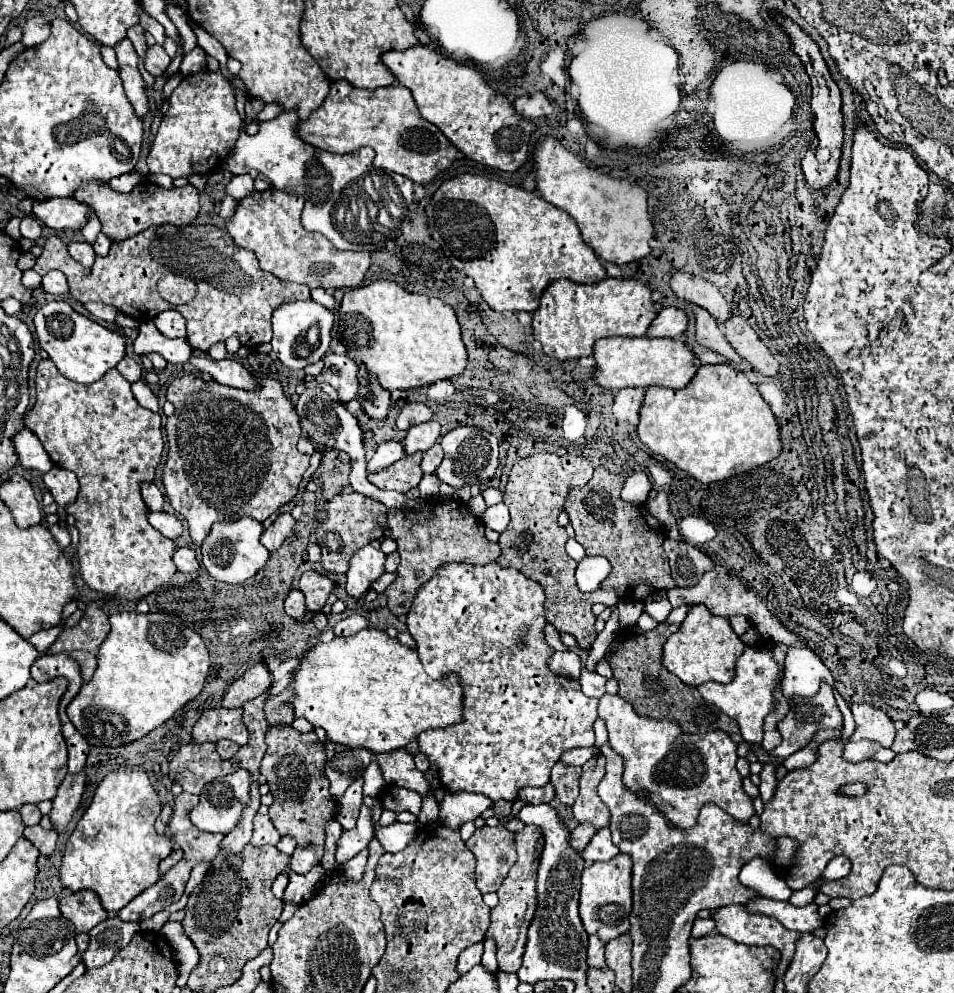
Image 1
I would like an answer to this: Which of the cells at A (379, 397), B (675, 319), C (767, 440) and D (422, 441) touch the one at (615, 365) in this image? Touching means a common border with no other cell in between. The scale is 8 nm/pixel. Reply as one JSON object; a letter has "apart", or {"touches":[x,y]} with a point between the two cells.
{"A":"apart","B":{"touches":[662,337]},"C":{"touches":[676,388]},"D":"apart"}

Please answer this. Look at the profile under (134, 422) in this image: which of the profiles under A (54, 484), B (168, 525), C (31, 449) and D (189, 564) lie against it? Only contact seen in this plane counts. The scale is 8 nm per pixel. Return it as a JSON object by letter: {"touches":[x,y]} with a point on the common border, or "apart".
{"A":{"touches":[77,480]},"B":{"touches":[157,529]},"C":{"touches":[41,444]},"D":{"touches":[173,561]}}

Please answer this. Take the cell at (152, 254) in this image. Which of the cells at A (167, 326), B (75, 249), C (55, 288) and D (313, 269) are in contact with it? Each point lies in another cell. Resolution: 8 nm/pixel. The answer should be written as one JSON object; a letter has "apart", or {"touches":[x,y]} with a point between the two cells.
{"A":{"touches":[177,312]},"B":{"touches":[79,262]},"C":{"touches":[63,274]},"D":{"touches":[259,263]}}

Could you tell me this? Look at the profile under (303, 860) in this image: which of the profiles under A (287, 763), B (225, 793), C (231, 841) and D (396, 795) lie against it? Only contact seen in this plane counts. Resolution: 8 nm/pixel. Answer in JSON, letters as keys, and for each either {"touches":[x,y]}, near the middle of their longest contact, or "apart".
{"A":{"touches":[310,845]},"B":"apart","C":"apart","D":"apart"}

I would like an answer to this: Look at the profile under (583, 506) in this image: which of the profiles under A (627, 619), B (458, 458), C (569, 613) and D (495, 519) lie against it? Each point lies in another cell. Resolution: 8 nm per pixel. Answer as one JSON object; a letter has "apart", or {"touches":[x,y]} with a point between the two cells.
{"A":{"touches":[632,600]},"B":"apart","C":{"touches":[576,486]},"D":"apart"}

